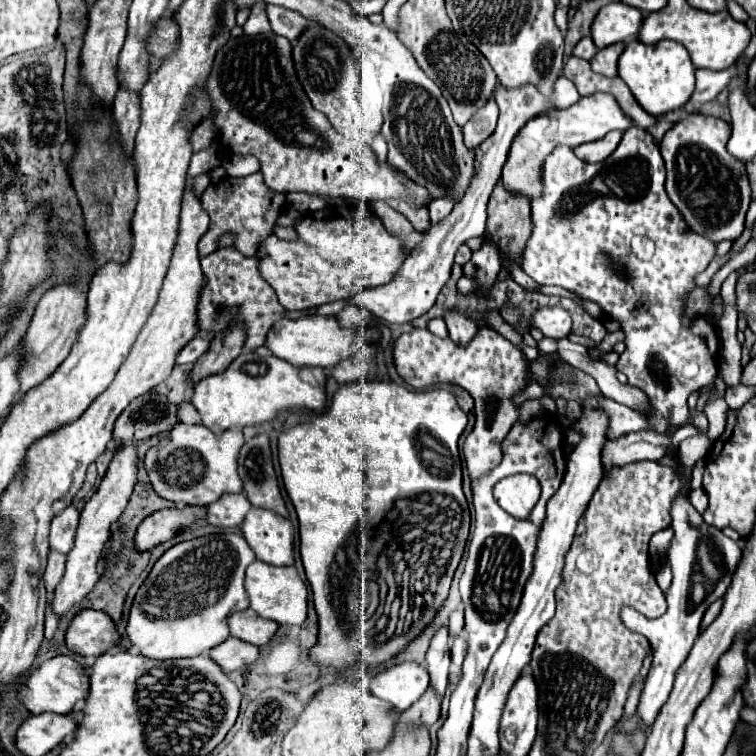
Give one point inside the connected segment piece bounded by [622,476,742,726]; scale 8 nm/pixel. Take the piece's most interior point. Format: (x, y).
(703, 560)

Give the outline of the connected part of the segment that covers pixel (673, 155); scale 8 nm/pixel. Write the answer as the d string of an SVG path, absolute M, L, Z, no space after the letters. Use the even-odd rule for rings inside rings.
M692 114L674 124L660 142L660 152L666 162L666 192L670 200L694 234L706 236L714 242L734 242L742 234L744 218L752 200L746 166L730 156L726 150L728 140L728 122L714 116Z

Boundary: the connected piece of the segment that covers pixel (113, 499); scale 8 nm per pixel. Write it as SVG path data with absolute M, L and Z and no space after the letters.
M122 446L116 454L114 460L106 472L106 476L102 478L98 490L92 494L92 498L86 502L86 506L80 512L80 522L78 522L78 532L74 536L74 548L70 550L70 554L66 554L66 572L62 582L56 588L56 598L54 598L54 612L60 616L62 612L66 612L68 608L72 608L74 604L82 602L84 596L94 588L94 584L98 582L98 572L96 572L96 564L102 556L104 544L110 538L112 526L114 522L120 518L120 514L124 512L128 498L134 490L136 484L136 450L132 446Z

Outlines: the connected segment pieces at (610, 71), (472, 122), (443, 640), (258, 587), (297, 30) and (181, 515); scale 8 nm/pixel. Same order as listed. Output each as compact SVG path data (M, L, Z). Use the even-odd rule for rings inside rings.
M624 42L606 46L598 52L598 56L594 56L594 60L590 60L590 66L594 72L602 74L602 76L618 76L618 58L624 50Z
M490 98L464 126L462 126L462 134L464 134L464 144L466 148L476 148L478 144L482 144L496 128L496 118L498 118L498 106L494 102L494 98Z
M442 626L430 640L430 648L426 652L426 666L430 672L430 684L434 690L444 696L448 686L448 668L450 668L450 634L448 628Z
M254 560L246 568L246 592L250 598L250 608L268 620L278 624L302 624L308 614L308 590L300 580L294 566L272 566L260 560Z
M268 4L266 10L268 10L272 30L280 36L286 36L290 42L298 40L298 36L302 34L302 28L306 28L306 24L308 24L308 20L304 16L298 16L298 12L286 10L282 6Z
M184 506L184 508L168 508L158 510L150 516L146 516L134 534L134 548L138 552L152 550L154 546L170 540L180 528L190 526L198 516L204 516L204 508Z

